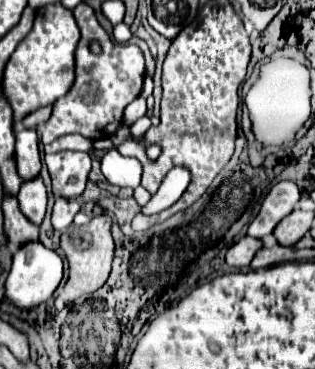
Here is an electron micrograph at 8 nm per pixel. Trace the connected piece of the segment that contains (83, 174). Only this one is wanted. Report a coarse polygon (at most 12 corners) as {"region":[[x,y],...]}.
{"region":[[46,155],[54,197],[78,197],[88,181],[90,155]]}

